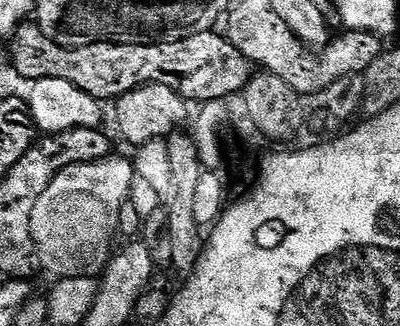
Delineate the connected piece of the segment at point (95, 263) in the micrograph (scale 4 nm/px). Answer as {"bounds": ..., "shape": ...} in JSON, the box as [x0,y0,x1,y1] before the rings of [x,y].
{"bounds":[31,157,137,279],"shape":[[[108,157],[92,163],[67,165],[41,193],[31,214],[31,232],[35,242],[35,254],[39,257],[42,270],[52,271],[59,279],[102,276],[112,254],[111,242],[117,239],[118,218],[122,206],[132,198],[131,186],[137,183],[136,172],[130,158]]]}

